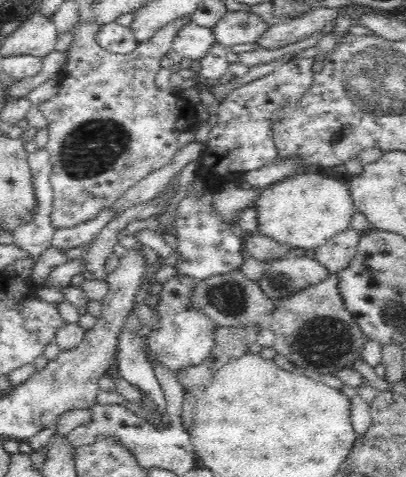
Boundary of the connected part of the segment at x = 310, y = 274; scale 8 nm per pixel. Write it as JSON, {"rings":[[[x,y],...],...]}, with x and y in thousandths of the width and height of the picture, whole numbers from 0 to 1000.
{"rings":[[[714,535],[670,547],[633,593],[660,625],[682,631],[793,591],[808,577],[808,564],[776,541]]]}

